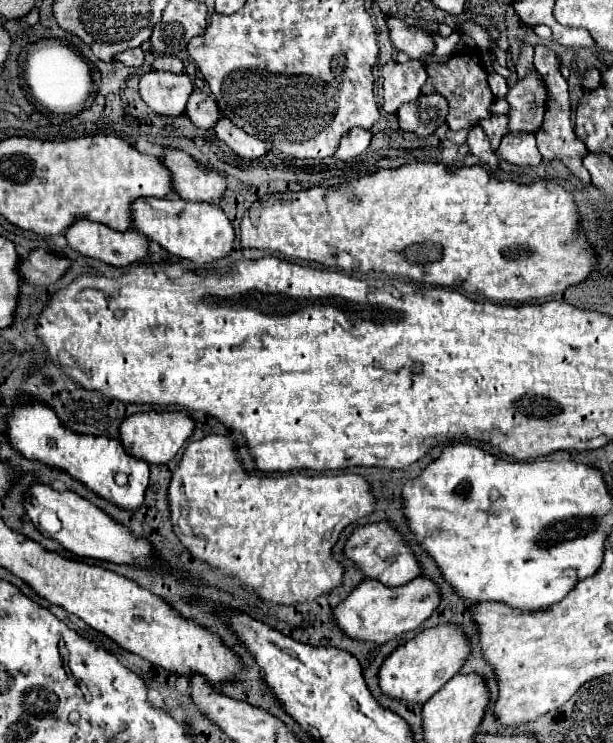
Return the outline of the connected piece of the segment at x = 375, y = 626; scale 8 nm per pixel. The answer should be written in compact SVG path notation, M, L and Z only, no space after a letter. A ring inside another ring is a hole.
M415 577L407 585L401 587L385 587L375 579L361 581L345 601L341 601L333 609L335 627L355 639L355 641L369 641L375 645L383 645L405 631L417 629L439 605L439 589L435 583L423 577Z

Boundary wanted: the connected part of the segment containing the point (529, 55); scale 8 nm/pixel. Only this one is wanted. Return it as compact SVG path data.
M525 45L521 49L521 55L519 55L519 61L515 63L515 67L517 67L519 77L525 77L529 71L535 71L535 67L533 67L533 47L531 45Z

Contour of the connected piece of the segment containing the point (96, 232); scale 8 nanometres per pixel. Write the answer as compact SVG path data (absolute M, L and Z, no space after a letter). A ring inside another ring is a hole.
M75 221L71 227L65 229L65 239L69 247L79 251L81 255L117 267L143 259L149 245L149 239L135 229L123 233L93 221Z

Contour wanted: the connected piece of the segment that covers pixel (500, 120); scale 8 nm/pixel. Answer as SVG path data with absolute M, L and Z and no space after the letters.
M493 115L493 117L489 117L489 119L481 119L481 121L479 121L479 125L483 127L483 131L487 133L487 137L489 137L489 141L491 141L491 149L493 149L493 151L497 151L501 139L509 133L507 123L509 123L509 119L507 119L505 115Z

